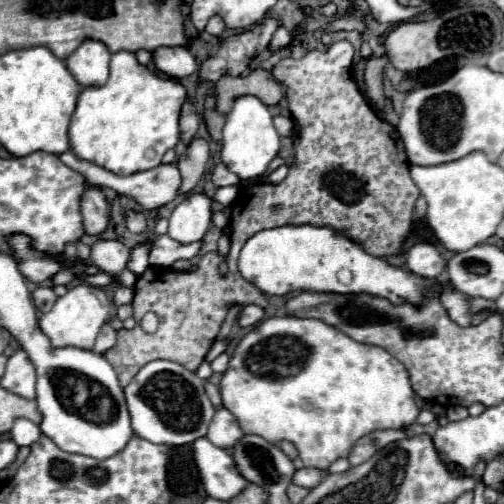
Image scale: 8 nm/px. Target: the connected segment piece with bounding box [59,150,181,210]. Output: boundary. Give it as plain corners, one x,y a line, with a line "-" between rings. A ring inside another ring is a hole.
71,150
59,154
59,160
63,164
67,164
71,170
79,172
87,182
95,184
95,186
105,186
105,188
111,188
115,190
117,194
123,194
123,196
129,196
133,198
143,210
155,210
167,202
171,202
175,196
177,196
177,190
179,190
179,184
181,184
181,176
179,176
179,168
175,164
159,164
157,168
153,170
145,170
145,172
135,172
131,176
117,176
113,172
107,172
91,162
85,162
85,160
79,160

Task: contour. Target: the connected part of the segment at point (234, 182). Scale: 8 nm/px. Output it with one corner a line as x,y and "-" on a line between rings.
223,164
215,166
211,180
213,180
213,184
215,184
215,186
241,186
239,176
235,176
233,172
229,172

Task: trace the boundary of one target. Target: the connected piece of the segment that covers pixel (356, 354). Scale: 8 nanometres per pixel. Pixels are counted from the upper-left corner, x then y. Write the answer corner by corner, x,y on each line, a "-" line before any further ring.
265,318
237,344
219,386
223,406
237,418
245,434
263,436
273,444
289,440
297,446
303,464
319,470
327,470
333,460
347,456
361,436
385,428
403,430
419,416
415,392
399,360
395,360
387,350
359,344
337,328
315,318

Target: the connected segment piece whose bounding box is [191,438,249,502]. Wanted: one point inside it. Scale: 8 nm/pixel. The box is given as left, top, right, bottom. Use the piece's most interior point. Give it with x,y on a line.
220,476

